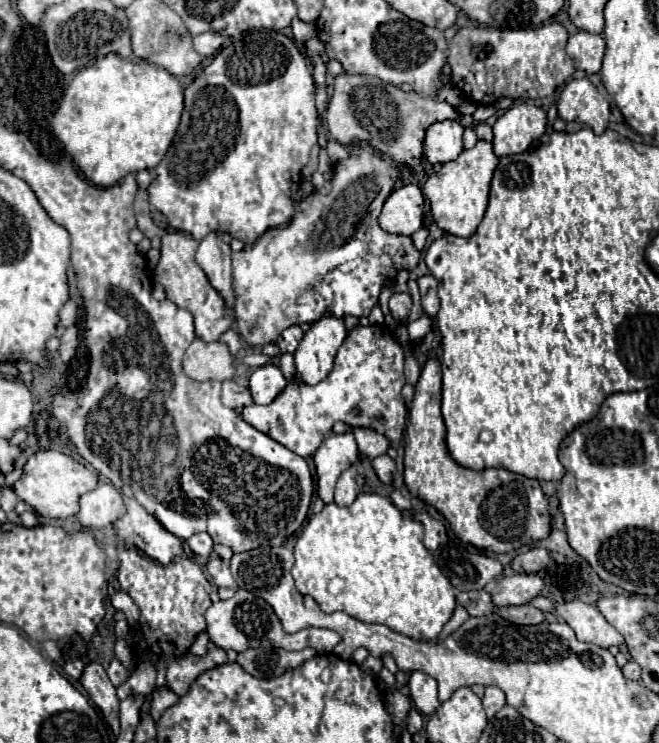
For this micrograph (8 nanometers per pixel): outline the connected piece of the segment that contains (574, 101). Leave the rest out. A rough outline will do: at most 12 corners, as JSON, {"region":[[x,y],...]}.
{"region":[[570,80],[558,98],[562,120],[596,134],[610,122],[610,102],[588,80]]}

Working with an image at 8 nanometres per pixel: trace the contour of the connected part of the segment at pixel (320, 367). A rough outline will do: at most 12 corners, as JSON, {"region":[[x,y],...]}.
{"region":[[344,320],[314,322],[294,352],[298,378],[326,378],[342,346]]}

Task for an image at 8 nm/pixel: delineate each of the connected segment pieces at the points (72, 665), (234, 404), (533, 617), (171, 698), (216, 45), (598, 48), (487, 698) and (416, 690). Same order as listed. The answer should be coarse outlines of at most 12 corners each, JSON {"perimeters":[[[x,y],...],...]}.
{"perimeters":[[[78,658],[64,662],[64,672],[74,680],[80,678],[84,662]],[[222,382],[222,402],[234,410],[254,404],[250,390]],[[502,606],[496,610],[512,624],[534,626],[544,614],[530,606]],[[170,688],[152,692],[152,718],[158,718],[178,702]],[[216,30],[194,36],[194,48],[202,56],[216,54],[226,36]],[[580,30],[568,38],[566,54],[576,68],[596,74],[602,68],[600,34]],[[486,686],[482,698],[488,718],[506,706],[506,694],[498,686]],[[416,670],[408,686],[414,708],[428,716],[440,706],[436,680]]]}

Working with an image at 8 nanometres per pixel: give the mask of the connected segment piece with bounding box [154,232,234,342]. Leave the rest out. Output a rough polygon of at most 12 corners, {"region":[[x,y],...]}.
{"region":[[162,236],[154,282],[216,342],[234,316],[194,260],[198,242]]}

